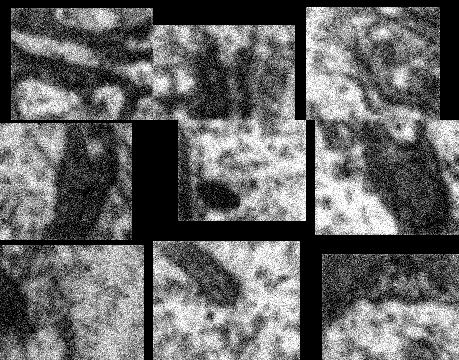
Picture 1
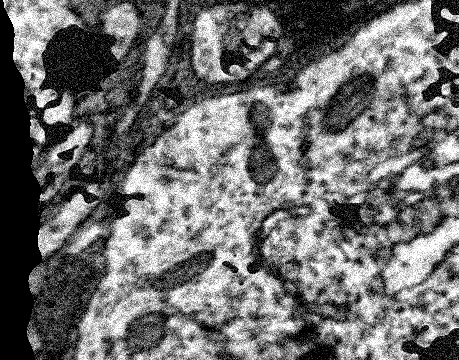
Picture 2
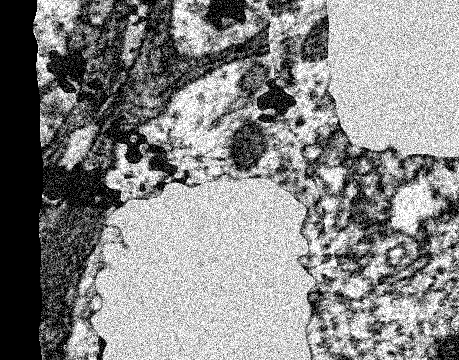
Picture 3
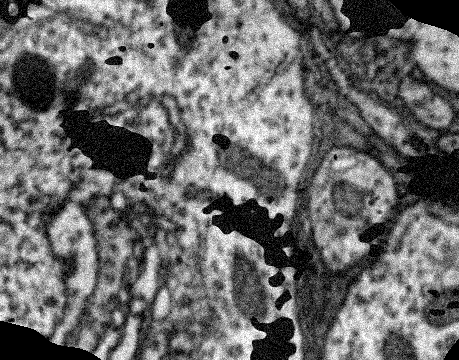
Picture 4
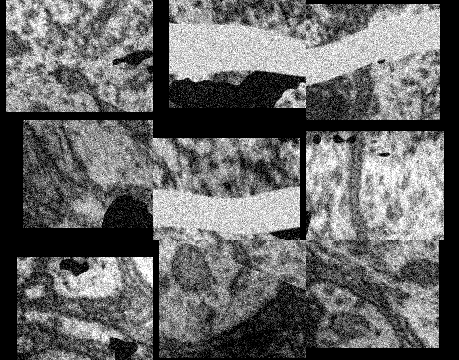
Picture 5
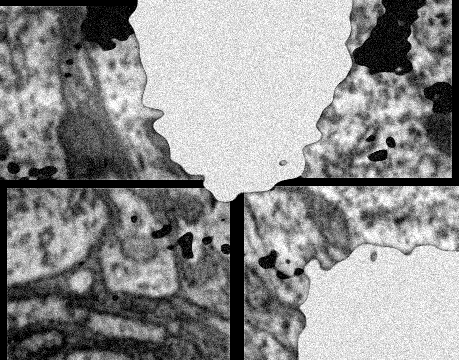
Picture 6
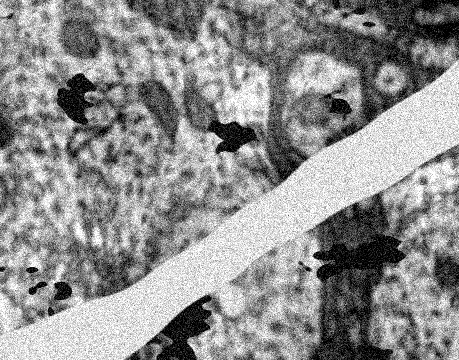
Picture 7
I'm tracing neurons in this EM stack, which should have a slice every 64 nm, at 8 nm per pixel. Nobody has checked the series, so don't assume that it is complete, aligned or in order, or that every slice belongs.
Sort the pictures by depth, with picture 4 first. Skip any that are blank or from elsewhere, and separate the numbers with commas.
4, 2, 3, 5, 6, 7, 1

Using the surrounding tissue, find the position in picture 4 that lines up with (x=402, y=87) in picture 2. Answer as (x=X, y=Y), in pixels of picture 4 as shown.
(x=226, y=327)

